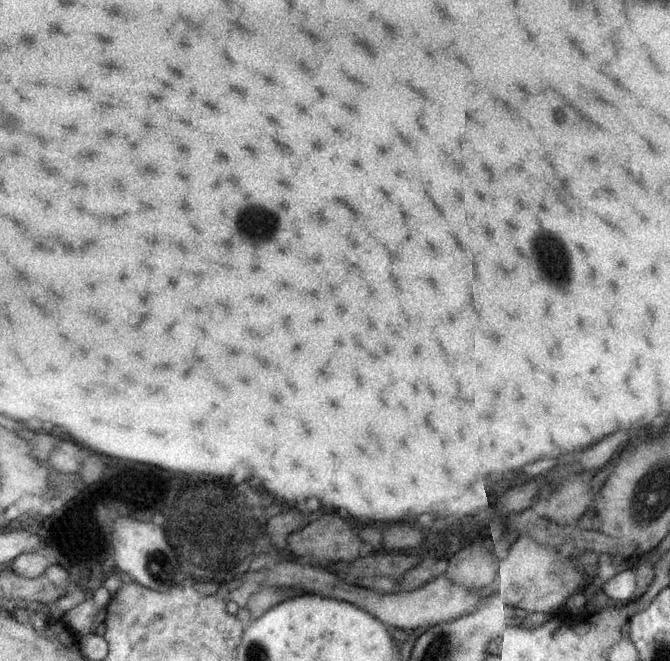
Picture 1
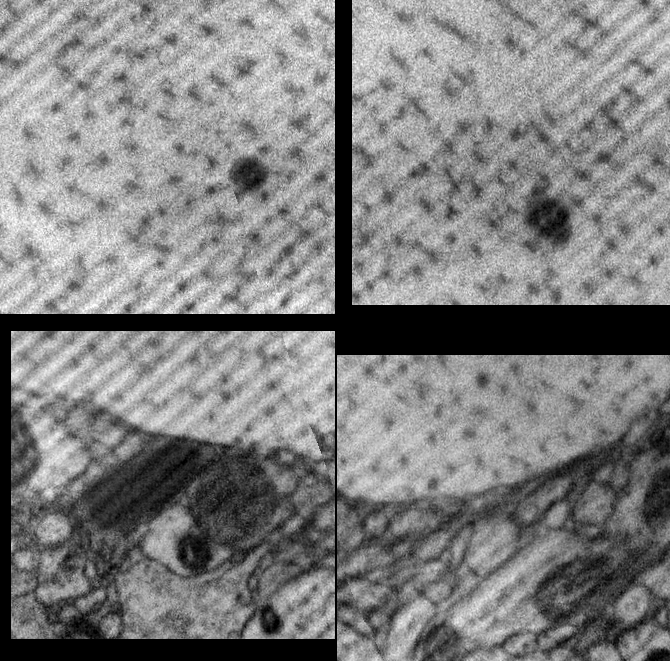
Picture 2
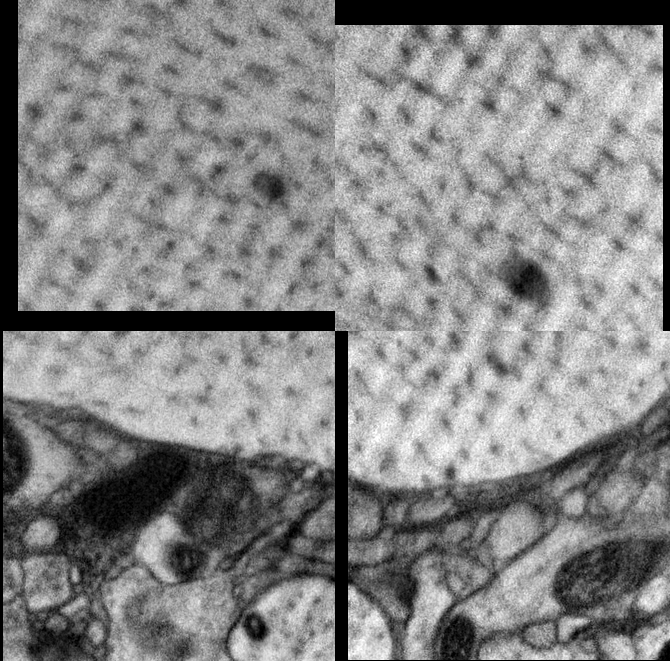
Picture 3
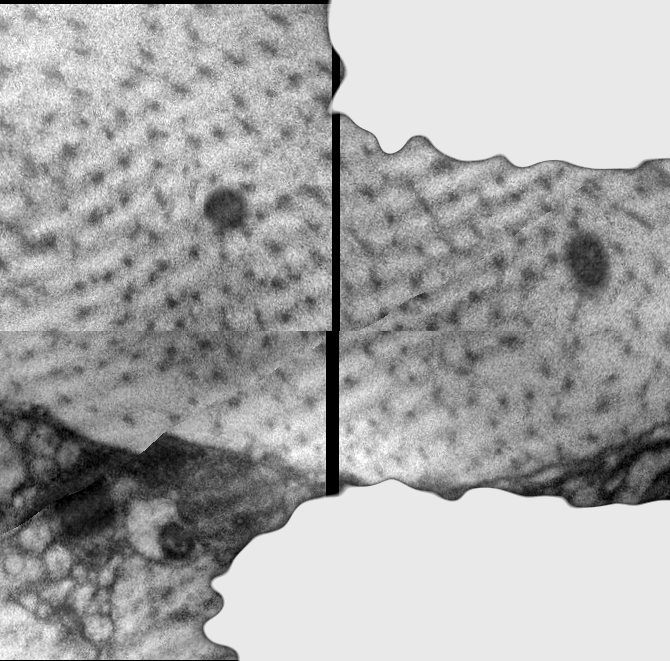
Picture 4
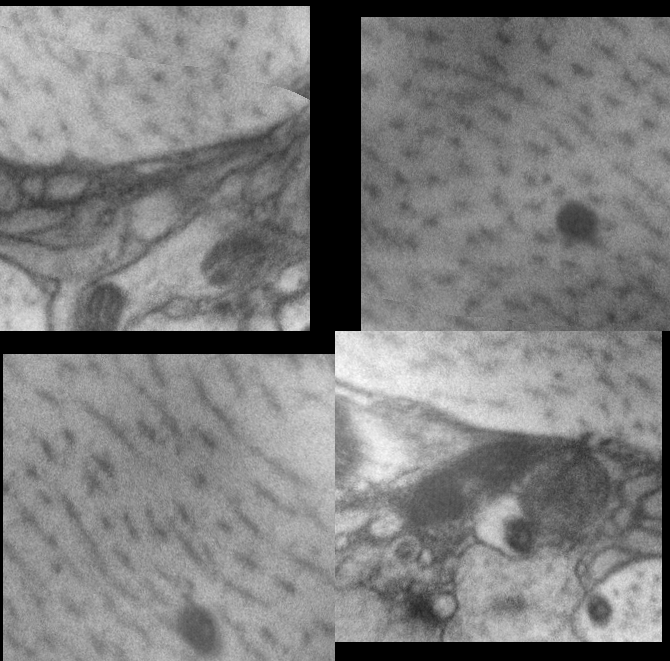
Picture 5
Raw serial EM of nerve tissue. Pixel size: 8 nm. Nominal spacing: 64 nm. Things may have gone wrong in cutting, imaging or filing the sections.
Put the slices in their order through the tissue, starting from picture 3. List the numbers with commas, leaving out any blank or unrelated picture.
3, 2, 5, 4, 1

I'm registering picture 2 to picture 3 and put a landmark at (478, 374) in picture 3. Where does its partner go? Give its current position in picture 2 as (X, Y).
(460, 384)

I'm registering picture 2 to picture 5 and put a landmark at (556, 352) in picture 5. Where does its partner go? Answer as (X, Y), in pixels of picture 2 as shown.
(228, 357)

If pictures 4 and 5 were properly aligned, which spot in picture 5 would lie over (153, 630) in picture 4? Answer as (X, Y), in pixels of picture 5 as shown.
(492, 613)

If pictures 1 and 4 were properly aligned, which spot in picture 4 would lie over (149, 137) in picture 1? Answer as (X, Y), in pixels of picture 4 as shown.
(126, 126)

